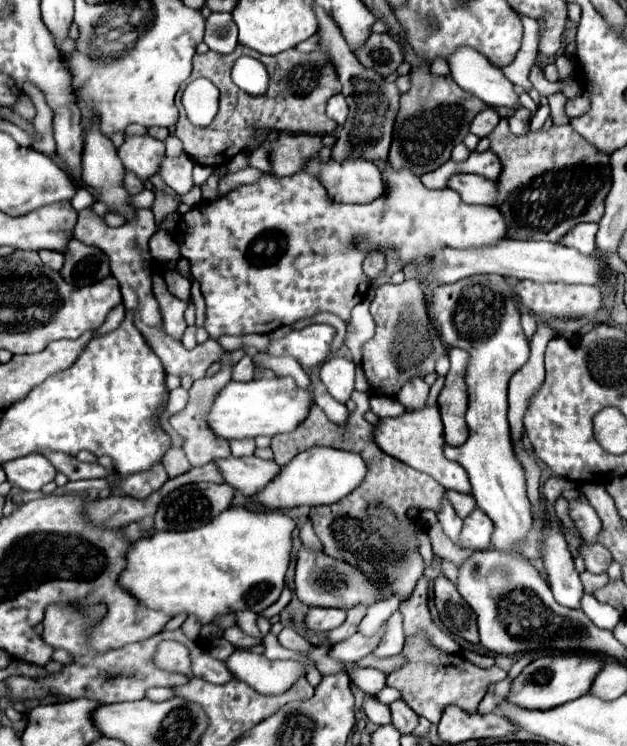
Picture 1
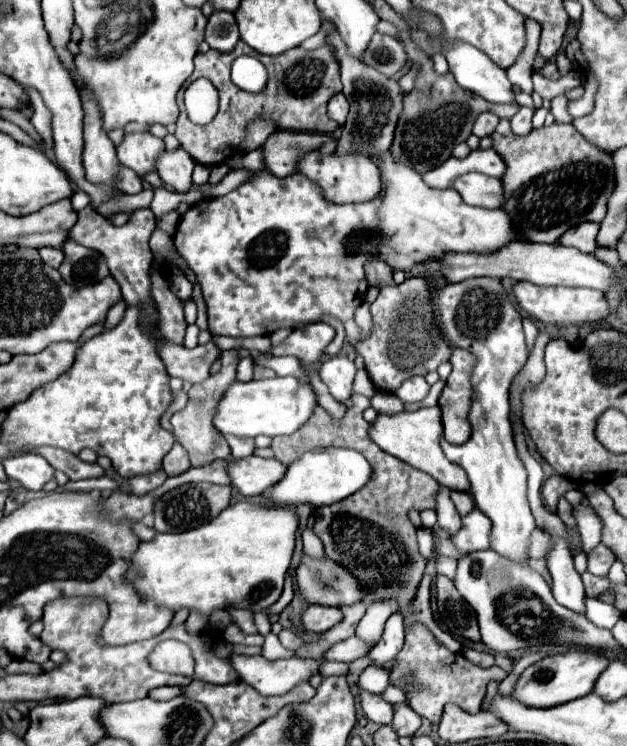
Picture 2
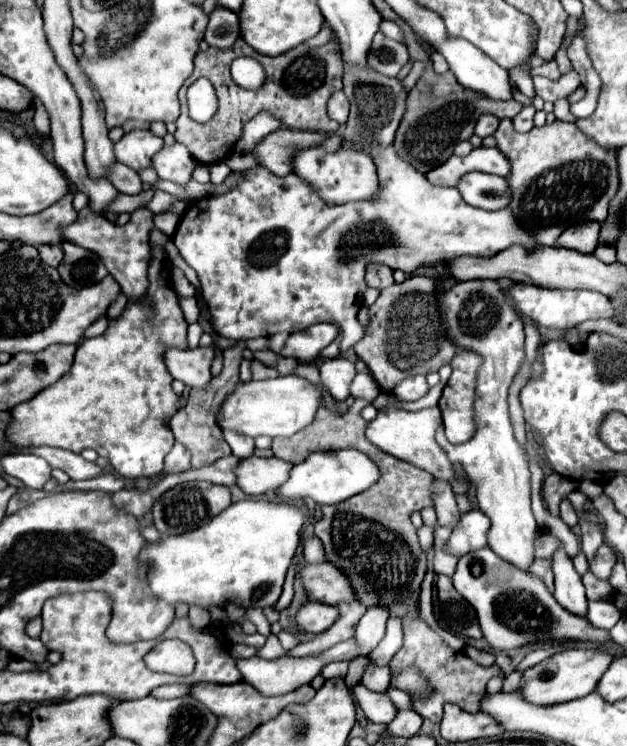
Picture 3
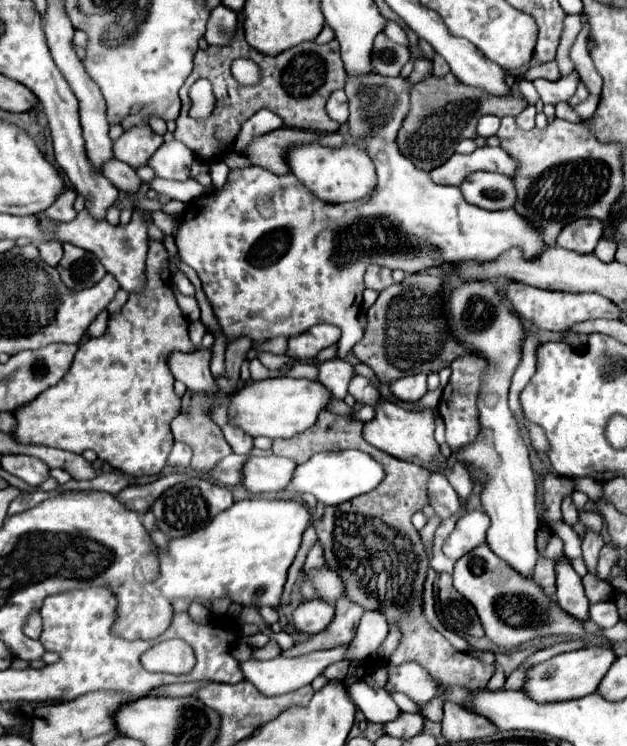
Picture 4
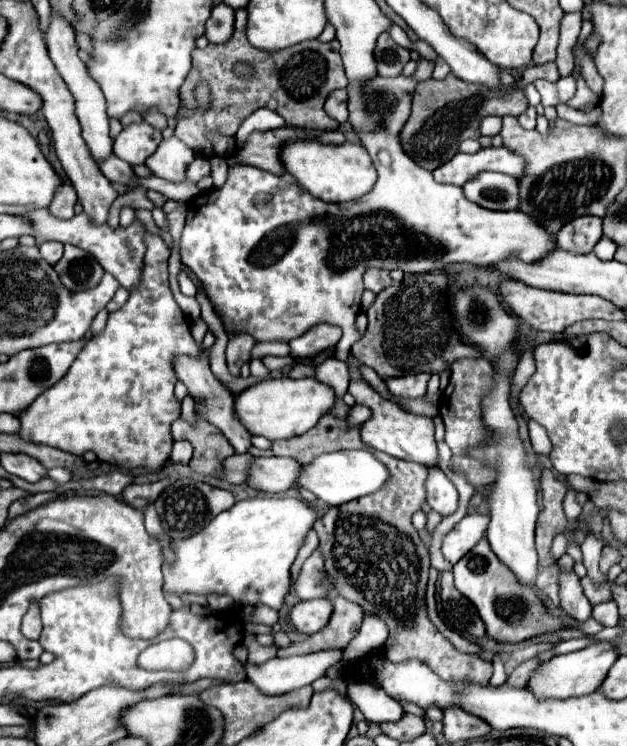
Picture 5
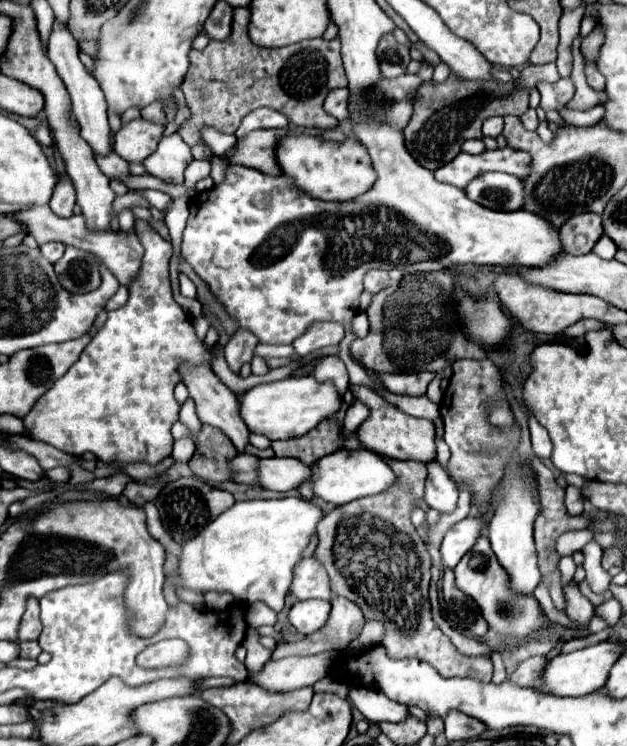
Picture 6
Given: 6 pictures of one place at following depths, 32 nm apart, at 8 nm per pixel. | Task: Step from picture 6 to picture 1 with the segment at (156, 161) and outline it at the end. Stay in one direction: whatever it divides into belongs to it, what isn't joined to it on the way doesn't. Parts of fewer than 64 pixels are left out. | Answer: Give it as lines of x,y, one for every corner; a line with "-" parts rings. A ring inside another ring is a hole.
182,154
176,160
164,158
162,164
160,164
160,176
164,178
164,182
170,188
174,188
182,196
182,194
188,194
194,188
192,168
194,168
194,162
186,154

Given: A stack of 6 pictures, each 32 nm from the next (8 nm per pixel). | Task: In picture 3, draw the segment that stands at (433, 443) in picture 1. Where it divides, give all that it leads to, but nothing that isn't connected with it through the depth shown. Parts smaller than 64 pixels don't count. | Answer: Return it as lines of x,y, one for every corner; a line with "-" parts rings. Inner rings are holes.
426,408
426,410
418,410
418,412
380,410
378,416
368,424
366,438
372,444
376,444
380,450
384,450
386,454
392,454
408,464
416,464
416,468
426,470
434,478
440,478
440,480
452,484
452,480
460,480
462,474
458,474
454,470
454,466
446,458
444,450
436,442
436,430
440,424
442,424
440,408

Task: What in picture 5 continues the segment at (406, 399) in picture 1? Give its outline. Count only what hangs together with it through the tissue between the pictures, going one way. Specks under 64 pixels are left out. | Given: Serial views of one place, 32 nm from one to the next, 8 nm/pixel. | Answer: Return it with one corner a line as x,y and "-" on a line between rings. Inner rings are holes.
414,374
402,378
388,378
388,388
396,398
422,398
426,394
430,374

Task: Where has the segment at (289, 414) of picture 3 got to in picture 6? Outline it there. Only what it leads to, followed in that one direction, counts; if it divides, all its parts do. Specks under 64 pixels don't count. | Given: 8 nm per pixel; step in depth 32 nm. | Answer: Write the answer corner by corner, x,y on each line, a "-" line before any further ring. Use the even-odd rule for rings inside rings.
302,376
258,384
248,392
244,392
238,402
240,402
240,416
250,432
264,434
270,440
288,440
304,436
320,420
332,416
340,408
342,398
338,396
334,384
330,382
320,384
316,382
314,376

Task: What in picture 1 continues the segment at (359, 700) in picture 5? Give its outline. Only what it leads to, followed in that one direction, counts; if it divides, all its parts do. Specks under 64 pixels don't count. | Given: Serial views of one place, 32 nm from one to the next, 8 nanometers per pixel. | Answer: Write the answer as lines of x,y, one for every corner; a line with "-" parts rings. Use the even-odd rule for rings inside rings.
366,696
366,700
364,700
364,712
366,712
368,720
374,722
376,726
390,724
390,710
388,710
388,706
380,704
374,696

